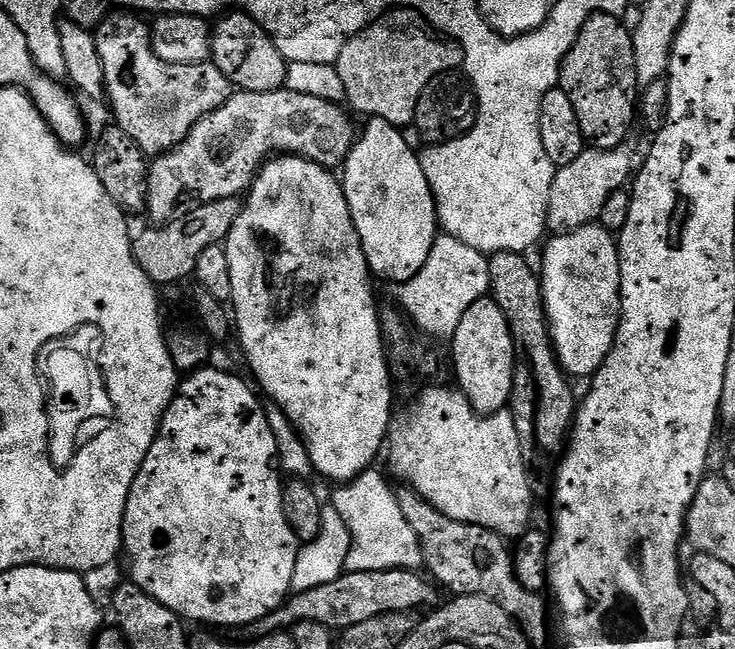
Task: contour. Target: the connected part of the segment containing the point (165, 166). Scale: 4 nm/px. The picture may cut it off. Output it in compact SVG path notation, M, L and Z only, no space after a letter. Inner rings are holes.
M286 87L273 92L233 91L231 98L218 106L218 110L206 114L192 127L181 144L169 152L161 152L149 163L146 216L153 220L149 220L153 225L163 226L177 215L176 207L187 196L197 196L200 202L243 197L256 181L260 169L277 156L301 156L304 160L321 164L323 168L339 169L351 154L358 136L357 129L352 129L351 118L340 104L331 104L310 94L294 94Z

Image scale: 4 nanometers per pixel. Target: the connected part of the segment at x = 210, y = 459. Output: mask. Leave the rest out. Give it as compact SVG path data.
M205 366L187 373L179 381L176 396L164 411L164 417L160 419L160 431L156 433L156 441L150 446L134 478L130 498L126 502L122 552L125 557L128 555L128 564L132 567L131 583L137 584L146 594L150 594L150 598L162 602L162 606L166 606L177 616L187 618L189 621L190 619L201 620L204 624L247 626L253 624L255 620L261 620L263 616L273 612L288 599L292 592L296 559L302 545L292 532L292 527L286 522L286 514L282 510L282 479L280 480L282 472L278 467L274 434L264 413L265 405L260 404L261 397L254 391L251 383L248 385L246 381L239 380L230 373L212 367Z

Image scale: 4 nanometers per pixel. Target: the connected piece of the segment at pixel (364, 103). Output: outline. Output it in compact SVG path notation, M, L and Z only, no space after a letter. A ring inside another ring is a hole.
M398 7L385 12L366 30L350 38L346 46L342 46L335 66L345 87L344 100L353 113L361 112L364 118L384 118L396 128L404 129L415 121L418 98L422 98L422 90L426 90L428 83L439 76L455 73L463 63L464 51L457 41L437 32L414 9Z

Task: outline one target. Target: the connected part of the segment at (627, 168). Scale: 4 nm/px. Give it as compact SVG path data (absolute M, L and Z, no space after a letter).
M628 146L611 148L605 152L596 150L591 154L574 158L570 166L556 169L556 177L550 186L548 199L548 228L559 234L597 223L602 214L602 206L606 206L606 198L621 191L629 183L633 172L632 152Z

